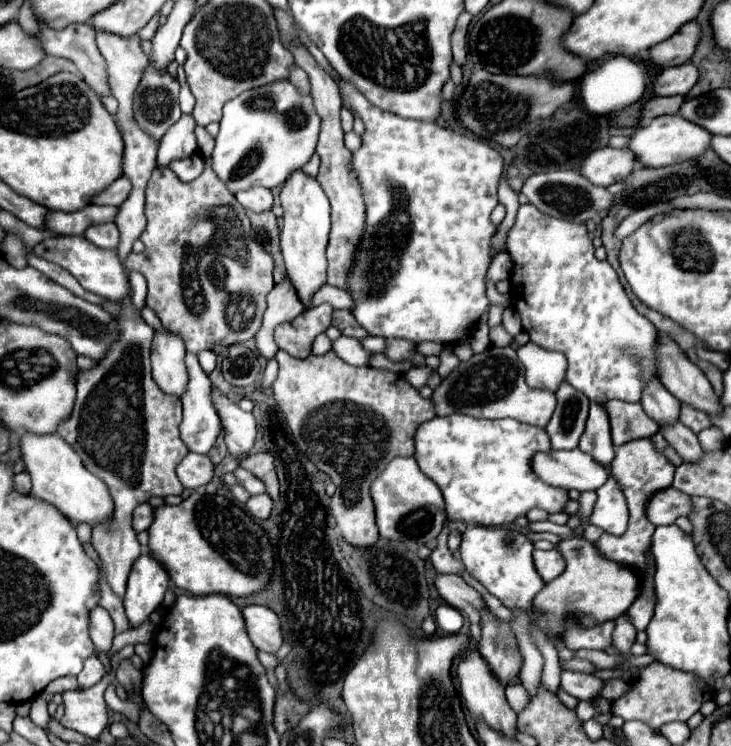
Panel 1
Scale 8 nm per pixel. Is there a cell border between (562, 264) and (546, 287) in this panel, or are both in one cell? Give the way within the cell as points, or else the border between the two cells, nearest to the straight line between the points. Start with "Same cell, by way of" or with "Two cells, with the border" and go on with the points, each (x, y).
Same cell, by way of (552, 273)

